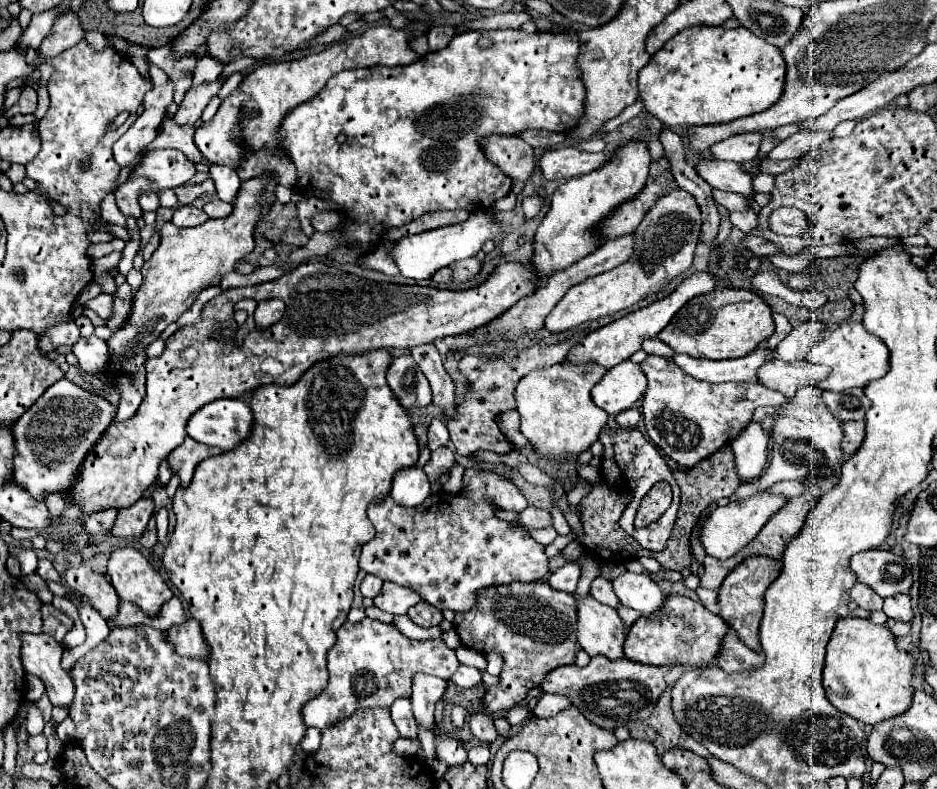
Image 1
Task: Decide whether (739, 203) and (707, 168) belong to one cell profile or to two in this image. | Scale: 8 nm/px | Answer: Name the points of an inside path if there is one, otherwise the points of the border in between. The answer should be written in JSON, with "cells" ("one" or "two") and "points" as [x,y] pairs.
{"cells":"two","points":[[712,188],[722,189],[726,192],[738,193],[740,196],[745,196]]}

